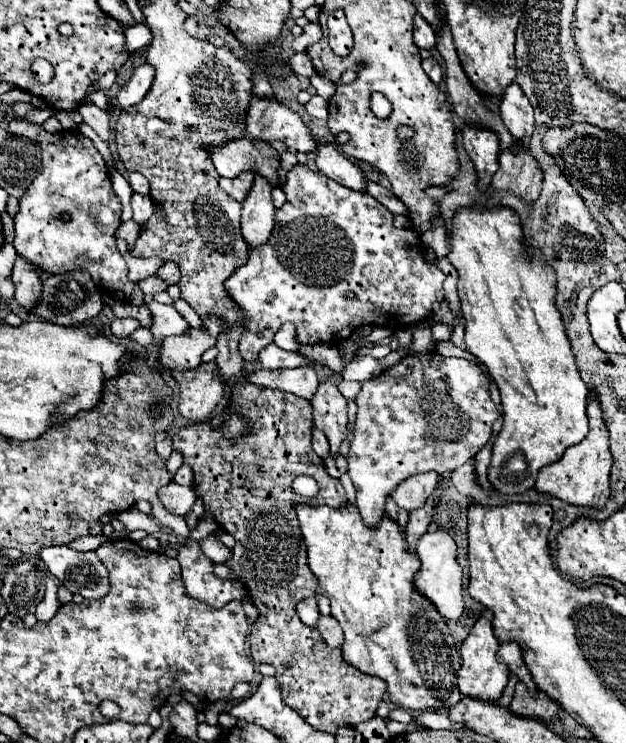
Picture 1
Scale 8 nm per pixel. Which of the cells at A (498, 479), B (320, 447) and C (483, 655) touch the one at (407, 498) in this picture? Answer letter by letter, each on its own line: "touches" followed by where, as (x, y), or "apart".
A: apart
B: apart
C: apart

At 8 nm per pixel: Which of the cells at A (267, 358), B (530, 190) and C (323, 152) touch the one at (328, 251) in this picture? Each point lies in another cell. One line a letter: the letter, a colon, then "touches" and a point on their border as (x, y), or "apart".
A: touches (263, 349)
B: apart
C: touches (340, 182)

